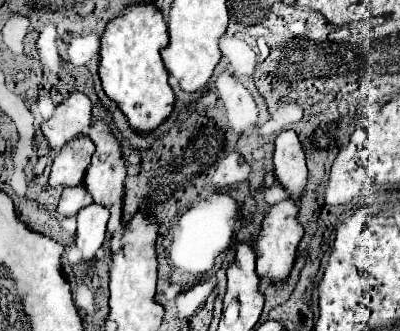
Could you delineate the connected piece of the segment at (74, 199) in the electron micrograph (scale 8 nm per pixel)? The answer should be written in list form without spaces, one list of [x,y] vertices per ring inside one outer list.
[[[79,185],[75,189],[65,189],[59,199],[59,205],[57,205],[57,215],[59,217],[75,217],[79,213],[79,209],[83,209],[91,203],[93,203],[93,199],[83,185]]]

